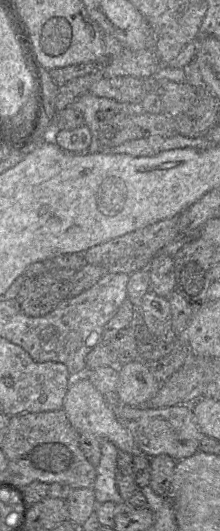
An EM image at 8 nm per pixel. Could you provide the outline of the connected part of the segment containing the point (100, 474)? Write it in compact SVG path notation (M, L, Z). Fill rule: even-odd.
M101 440L101 458L96 467L96 479L93 486L96 502L114 502L122 504L125 500L120 495L116 484L119 449L109 440Z

